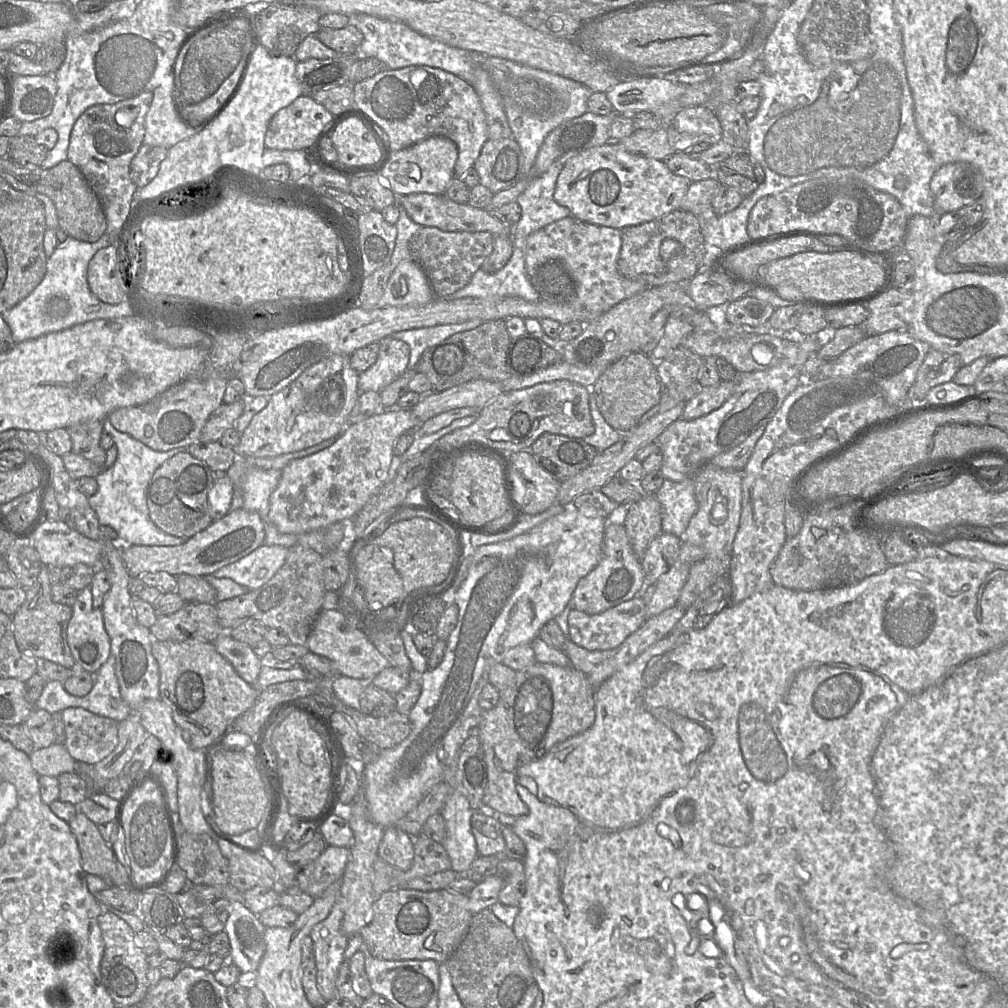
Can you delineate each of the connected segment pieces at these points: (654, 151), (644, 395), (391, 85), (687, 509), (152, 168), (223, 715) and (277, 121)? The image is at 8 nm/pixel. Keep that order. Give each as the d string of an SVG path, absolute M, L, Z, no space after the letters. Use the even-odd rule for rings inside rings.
M664 126L653 131L635 131L631 136L613 142L619 142L630 153L661 161L676 152L669 144Z
M634 352L609 365L590 388L590 392L594 394L597 407L606 422L620 433L628 433L641 422L645 413L660 403L662 388L654 361L642 352Z
M407 66L387 69L352 84L355 107L363 110L387 133L392 151L412 146L430 136L444 136L458 148L454 177L462 179L473 168L488 138L486 114L473 86L440 68Z
M692 478L679 482L664 479L655 497L661 506L663 532L681 538L698 509Z
M142 143L130 163L130 177L138 188L148 184L156 176L168 150L163 146Z
M205 640L155 641L152 654L159 668L159 699L171 709L174 722L184 732L184 739L195 749L207 750L225 735L229 725L255 703L259 690L248 684L235 671L232 664Z
M301 95L271 118L265 148L308 151L333 116L310 95Z

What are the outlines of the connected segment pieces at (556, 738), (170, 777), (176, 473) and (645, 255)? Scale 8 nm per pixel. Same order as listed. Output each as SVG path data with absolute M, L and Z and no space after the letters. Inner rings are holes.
M536 662L517 671L513 687L499 691L496 706L481 710L482 722L478 733L487 766L488 783L483 804L498 813L519 817L528 814L529 808L516 790L517 769L544 756L555 745L588 730L595 721L595 689L580 670L572 665L561 667Z
M161 747L158 751L158 755L152 763L150 771L163 782L166 788L176 835L178 840L181 840L185 830L179 816L178 781L173 768L173 758L170 762L165 763L165 748Z
M180 452L167 459L154 472L147 487L147 505L154 524L164 532L190 538L212 523L208 493L216 473L189 452Z
M681 208L659 219L625 227L621 230L621 238L622 245L617 261L619 273L647 287L663 286L669 283L687 284L699 271L704 270L705 241L700 231L698 218ZM666 239L678 241L683 251L664 261L660 255L660 248Z

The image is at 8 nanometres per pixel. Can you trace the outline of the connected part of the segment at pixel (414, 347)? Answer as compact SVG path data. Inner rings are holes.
M473 319L460 324L445 324L399 331L391 336L408 344L410 348L408 370L415 370L422 354L427 349L456 333L475 329L483 323L484 321L481 319Z

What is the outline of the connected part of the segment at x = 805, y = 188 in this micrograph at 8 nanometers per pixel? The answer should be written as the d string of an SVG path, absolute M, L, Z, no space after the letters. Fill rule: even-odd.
M852 178L813 179L796 184L778 194L761 198L752 208L747 234L750 239L768 237L774 233L804 230L823 235L838 235L846 240L845 246L869 253L883 254L901 247L906 234L908 215L899 201L886 192L878 191L870 185Z

